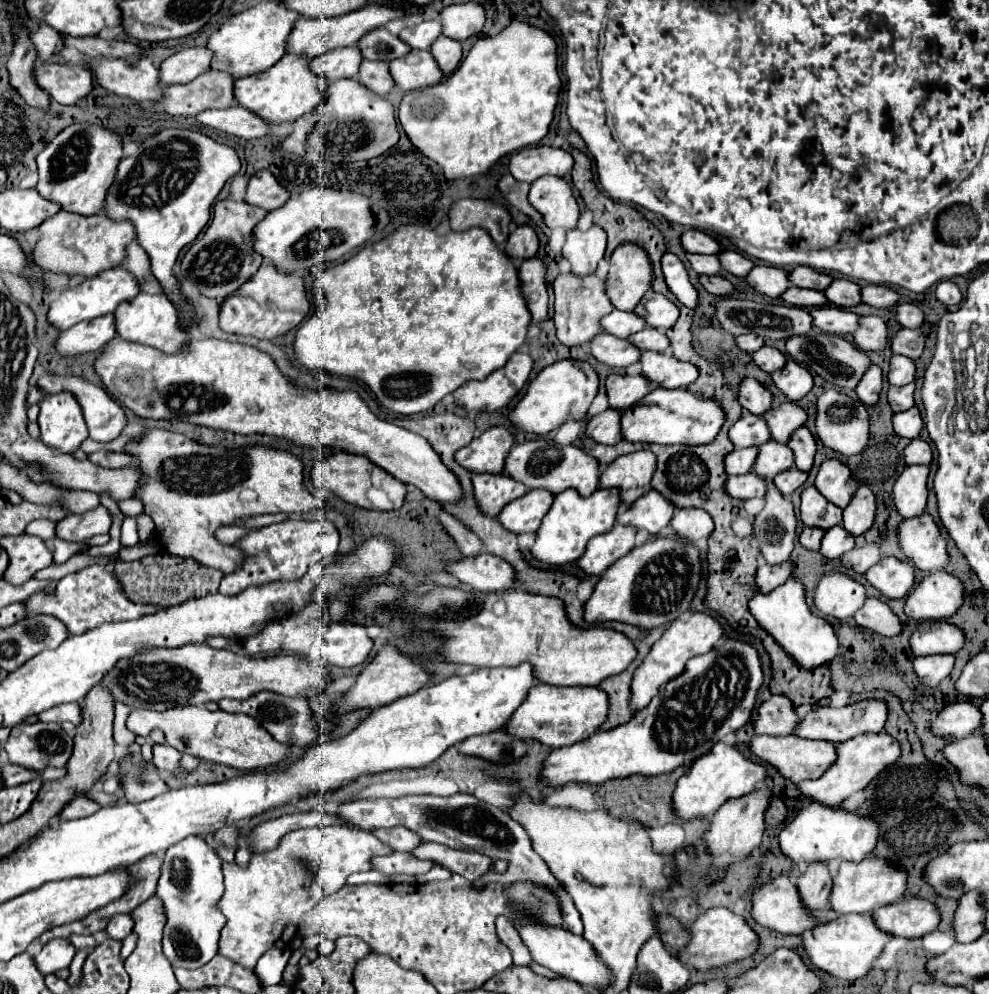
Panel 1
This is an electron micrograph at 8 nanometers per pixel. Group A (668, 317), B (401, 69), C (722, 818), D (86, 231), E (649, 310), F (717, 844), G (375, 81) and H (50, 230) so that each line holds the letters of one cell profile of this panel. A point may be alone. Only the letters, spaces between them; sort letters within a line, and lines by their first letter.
A E
B
C F
D H
G

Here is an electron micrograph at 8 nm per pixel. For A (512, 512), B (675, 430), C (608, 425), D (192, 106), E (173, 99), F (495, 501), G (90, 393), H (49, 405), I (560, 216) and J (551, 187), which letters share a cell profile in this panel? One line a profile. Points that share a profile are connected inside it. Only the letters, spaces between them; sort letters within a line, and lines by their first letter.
A
B
C
D E
F
G
H
I J

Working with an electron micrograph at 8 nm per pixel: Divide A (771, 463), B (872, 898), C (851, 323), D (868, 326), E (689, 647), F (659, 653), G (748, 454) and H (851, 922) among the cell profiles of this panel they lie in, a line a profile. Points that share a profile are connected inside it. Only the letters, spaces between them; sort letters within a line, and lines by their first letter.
A
B
C
D
E F
G
H

